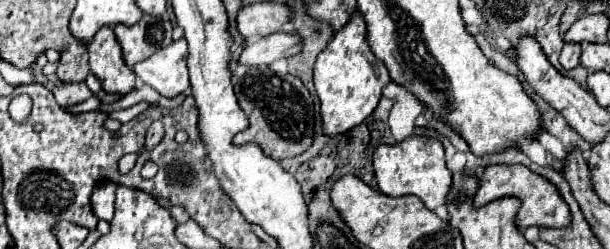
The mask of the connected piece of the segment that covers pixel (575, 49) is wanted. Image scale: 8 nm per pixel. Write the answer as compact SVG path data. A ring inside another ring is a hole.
M567 42L561 50L561 64L563 68L575 68L579 64L579 56L581 56L581 44L575 44L575 42Z

